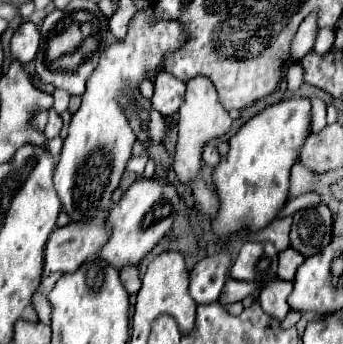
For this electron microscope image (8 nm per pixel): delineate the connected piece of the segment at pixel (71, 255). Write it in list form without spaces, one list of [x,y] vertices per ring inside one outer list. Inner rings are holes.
[[[95,217],[89,221],[73,221],[65,227],[57,227],[45,247],[45,261],[43,261],[43,275],[51,275],[55,271],[59,273],[73,273],[75,269],[81,267],[89,257],[93,257],[105,243],[109,241],[109,227],[105,219]]]

